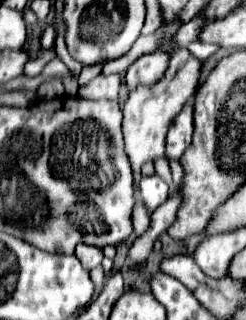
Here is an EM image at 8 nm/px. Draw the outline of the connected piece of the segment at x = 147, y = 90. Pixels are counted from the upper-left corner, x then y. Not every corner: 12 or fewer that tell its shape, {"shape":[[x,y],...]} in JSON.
{"shape":[[177,50],[163,78],[129,92],[123,142],[133,168],[163,156],[201,62]]}

